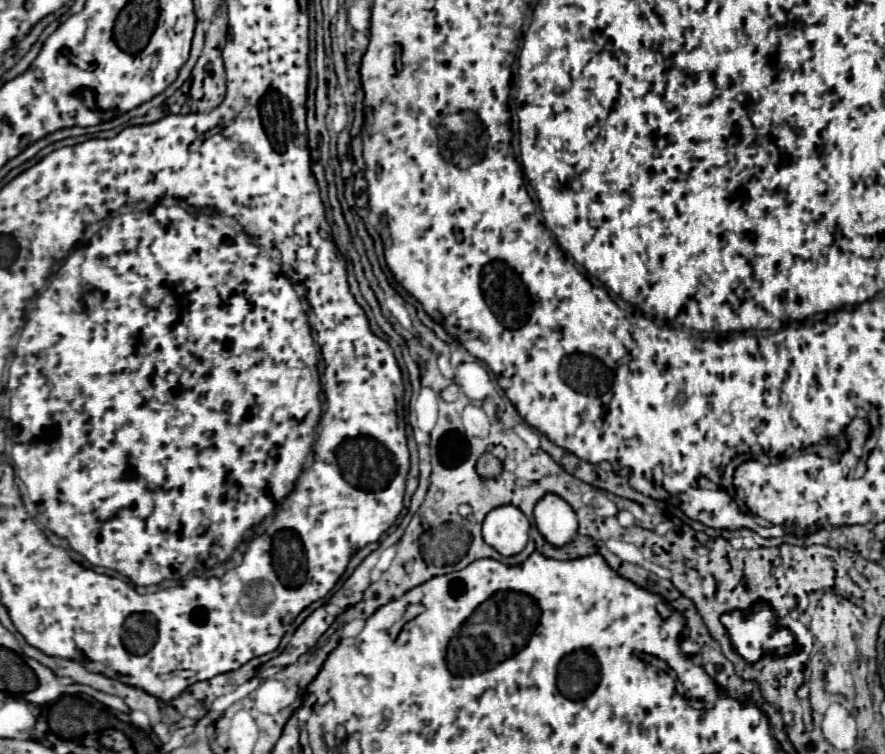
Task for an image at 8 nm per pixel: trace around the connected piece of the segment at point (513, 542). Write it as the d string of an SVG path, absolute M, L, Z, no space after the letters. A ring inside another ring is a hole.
M498 506L482 524L484 540L502 556L514 556L524 550L528 542L530 522L516 506Z

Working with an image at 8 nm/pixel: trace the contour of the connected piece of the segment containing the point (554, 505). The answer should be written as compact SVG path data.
M552 492L540 498L534 508L534 518L540 534L554 546L568 544L578 530L578 520L570 504Z

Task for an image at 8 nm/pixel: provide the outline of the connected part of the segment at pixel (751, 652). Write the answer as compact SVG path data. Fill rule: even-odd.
M756 604L752 610L744 612L732 612L732 614L724 614L722 616L722 624L726 626L734 648L738 650L738 654L742 658L746 658L748 662L756 662L760 660L764 654L788 654L794 648L794 636L792 632L784 630L784 628L776 628L776 616L770 610L770 606L766 604Z

